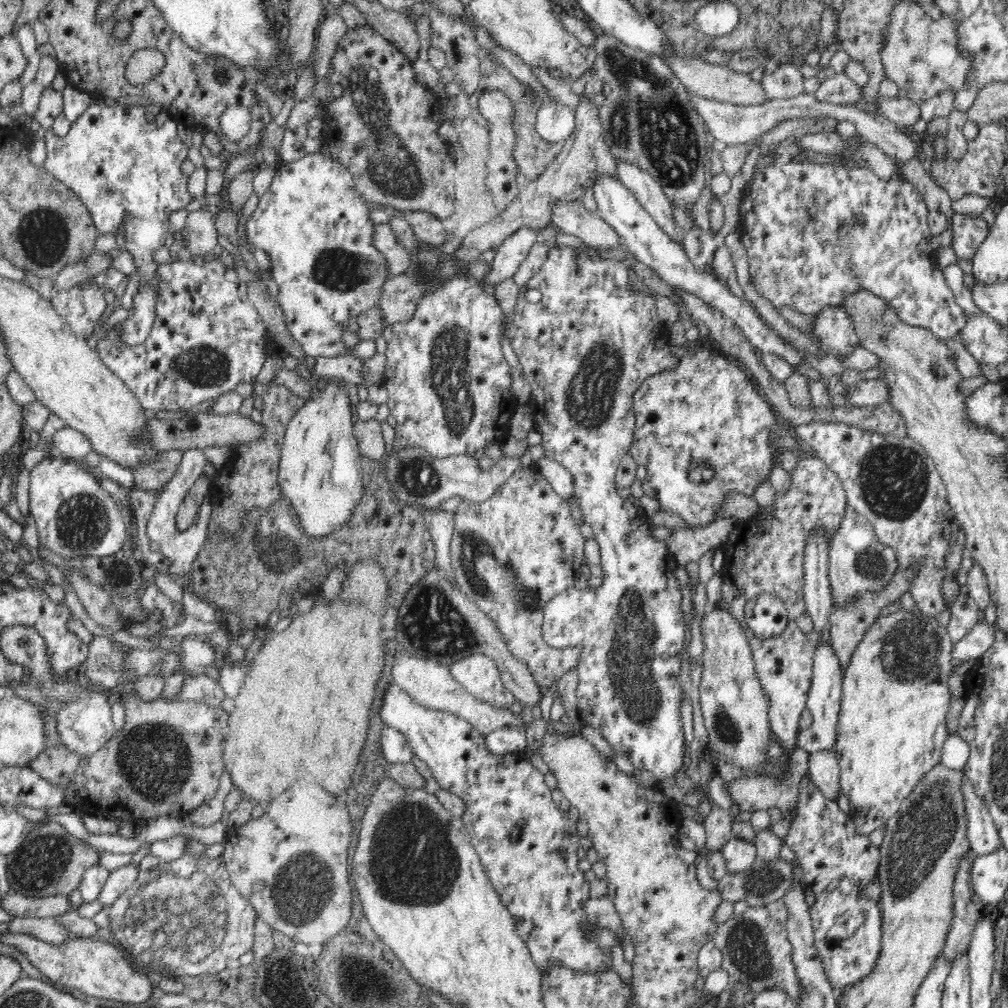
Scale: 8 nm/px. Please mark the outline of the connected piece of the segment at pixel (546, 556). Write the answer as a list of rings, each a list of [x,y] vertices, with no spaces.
[[[535,467],[520,468],[515,470],[504,482],[496,488],[494,494],[482,502],[473,502],[469,500],[461,501],[454,513],[454,536],[452,536],[452,543],[450,544],[451,554],[451,567],[454,569],[454,578],[456,578],[459,589],[470,599],[476,603],[476,606],[496,625],[496,628],[501,632],[501,636],[506,641],[508,650],[512,651],[512,654],[527,665],[534,681],[540,686],[550,687],[556,680],[571,668],[576,668],[581,646],[574,646],[571,648],[552,648],[548,646],[542,636],[543,625],[543,608],[546,606],[548,600],[554,598],[558,593],[563,593],[568,588],[573,588],[574,578],[580,576],[582,566],[586,566],[586,559],[584,556],[584,546],[586,539],[580,533],[579,524],[574,521],[572,514],[570,513],[570,501],[556,494],[556,491],[550,486],[550,483],[540,474],[540,471]]]

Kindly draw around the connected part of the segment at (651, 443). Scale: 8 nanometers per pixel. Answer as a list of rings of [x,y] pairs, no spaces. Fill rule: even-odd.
[[[703,346],[693,356],[679,358],[676,368],[649,376],[633,397],[633,412],[636,424],[629,452],[638,465],[646,467],[647,474],[642,480],[644,494],[656,498],[660,510],[680,516],[692,529],[719,520],[716,514],[728,494],[741,492],[753,497],[758,482],[771,478],[774,447],[768,440],[776,436],[779,419],[771,404],[750,382],[745,369],[727,355],[714,355]],[[698,461],[712,465],[712,480],[694,484],[688,478],[691,466]]]

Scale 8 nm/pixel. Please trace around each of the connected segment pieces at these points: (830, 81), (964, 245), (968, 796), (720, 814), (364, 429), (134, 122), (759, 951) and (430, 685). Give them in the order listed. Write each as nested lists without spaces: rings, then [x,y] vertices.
[[[838,73],[821,81],[815,95],[826,103],[854,104],[862,100],[862,88],[844,73]]]
[[[954,213],[951,217],[953,229],[952,247],[958,260],[972,260],[980,243],[989,233],[986,221],[972,214]]]
[[[964,780],[962,782],[962,796],[964,796],[964,809],[966,809],[966,836],[971,846],[972,856],[990,854],[1003,846],[1002,839],[998,835],[995,822],[986,807],[979,798],[974,786]]]
[[[711,804],[712,812],[704,817],[704,830],[706,833],[706,850],[715,852],[721,850],[723,844],[732,837],[733,816],[718,806]]]
[[[376,419],[358,420],[353,424],[353,435],[357,440],[361,456],[367,461],[382,461],[386,444],[382,437],[382,428]]]
[[[102,101],[92,102],[76,122],[71,123],[66,136],[54,135],[52,128],[43,132],[47,149],[44,168],[84,203],[98,236],[116,236],[122,224],[125,227],[129,252],[142,277],[129,323],[122,329],[122,336],[128,340],[126,345],[143,344],[154,327],[160,288],[154,250],[170,241],[172,227],[168,218],[174,212],[184,212],[186,205],[192,202],[188,192],[189,176],[180,169],[188,158],[189,148],[178,137],[178,122],[164,110],[157,116],[158,120],[150,122],[142,105],[109,106]]]
[[[784,899],[770,902],[764,906],[748,907],[743,914],[732,915],[726,922],[717,925],[711,940],[723,954],[722,970],[728,972],[731,982],[748,984],[754,994],[761,993],[768,987],[784,989],[792,1001],[797,1004],[801,999],[801,984],[796,976],[795,966],[792,964],[792,947],[787,937],[787,906]]]
[[[400,650],[394,656],[394,662],[391,670],[392,680],[404,692],[408,693],[419,705],[436,711],[448,711],[456,716],[466,719],[476,730],[486,736],[494,732],[497,728],[504,725],[514,725],[524,728],[521,715],[513,715],[508,707],[494,708],[491,704],[486,704],[473,698],[453,679],[449,665],[443,665],[439,662],[422,659],[417,656],[410,656],[405,650]]]

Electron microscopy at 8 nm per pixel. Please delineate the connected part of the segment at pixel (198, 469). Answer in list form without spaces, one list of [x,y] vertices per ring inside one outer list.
[[[189,449],[184,451],[176,473],[169,480],[165,489],[159,494],[158,502],[154,504],[154,510],[147,522],[146,534],[148,538],[150,541],[156,541],[160,544],[159,551],[163,556],[171,560],[170,573],[174,573],[174,575],[190,575],[192,563],[196,560],[198,553],[208,540],[208,524],[212,514],[209,493],[205,494],[202,500],[196,523],[194,524],[193,522],[192,526],[186,530],[178,530],[176,526],[176,517],[180,503],[186,498],[188,490],[192,487],[194,482],[196,482],[196,479],[203,474],[202,472],[206,460],[207,458],[202,449]]]

